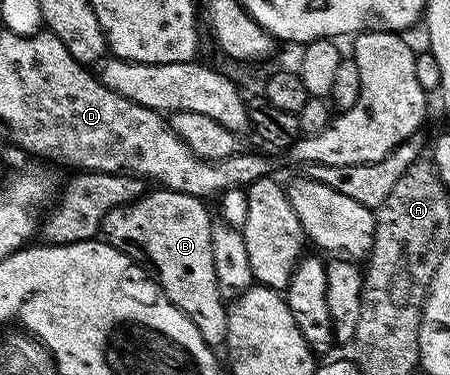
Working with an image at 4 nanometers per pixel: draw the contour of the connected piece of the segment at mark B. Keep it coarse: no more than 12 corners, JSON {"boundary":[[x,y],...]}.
{"boundary":[[147,191],[101,239],[146,262],[210,348],[228,304],[199,197]]}

